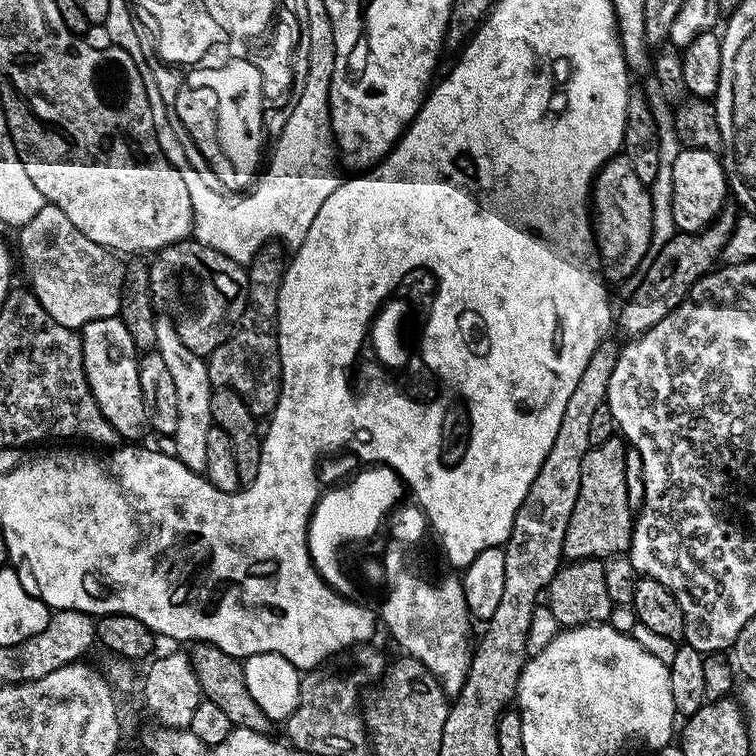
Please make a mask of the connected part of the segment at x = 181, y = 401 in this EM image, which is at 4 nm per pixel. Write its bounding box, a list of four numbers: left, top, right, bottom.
[154,314,214,474]

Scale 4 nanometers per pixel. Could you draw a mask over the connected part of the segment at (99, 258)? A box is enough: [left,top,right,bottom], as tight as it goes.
[18,202,125,330]

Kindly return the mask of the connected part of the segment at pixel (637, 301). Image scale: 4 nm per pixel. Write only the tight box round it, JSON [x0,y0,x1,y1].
[618,206,737,337]

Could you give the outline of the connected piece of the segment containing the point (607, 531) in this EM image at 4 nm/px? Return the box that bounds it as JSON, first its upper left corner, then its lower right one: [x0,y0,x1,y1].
[563,435,633,560]

